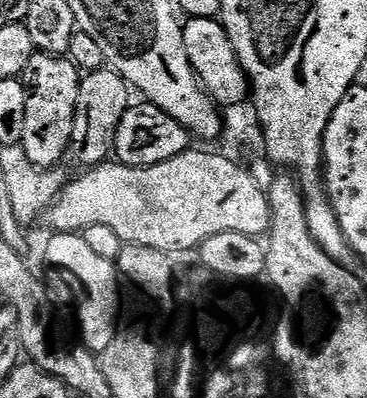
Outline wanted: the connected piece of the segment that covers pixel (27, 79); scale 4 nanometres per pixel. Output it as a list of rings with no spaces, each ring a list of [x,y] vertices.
[[[35,53],[25,65],[21,82],[27,100],[23,109],[23,120],[19,124],[18,146],[31,165],[50,169],[56,168],[61,164],[59,162],[64,162],[80,78],[79,69],[67,57]]]

